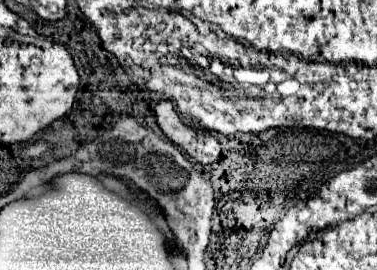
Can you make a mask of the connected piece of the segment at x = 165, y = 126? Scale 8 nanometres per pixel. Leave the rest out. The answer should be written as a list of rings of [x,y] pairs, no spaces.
[[[160,100],[154,108],[156,112],[156,120],[160,130],[178,146],[182,146],[194,160],[202,162],[202,164],[212,164],[220,158],[222,146],[218,142],[216,136],[212,136],[210,132],[200,132],[194,126],[186,126],[172,100]]]

